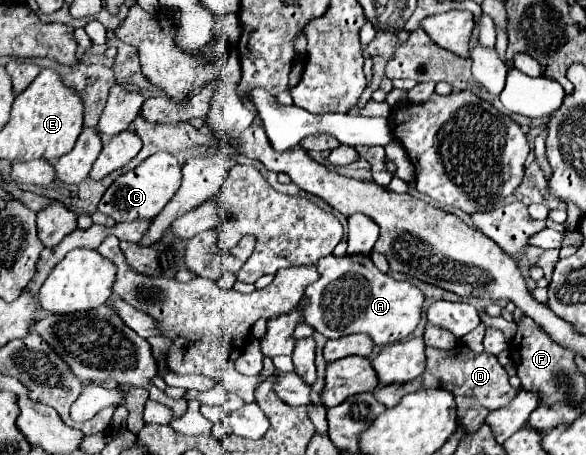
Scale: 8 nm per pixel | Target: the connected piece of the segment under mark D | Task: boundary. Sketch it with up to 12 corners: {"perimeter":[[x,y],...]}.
{"perimeter":[[466,346],[428,348],[414,382],[378,386],[374,398],[392,408],[408,392],[444,388],[458,420],[476,432],[516,390],[492,354]]}

